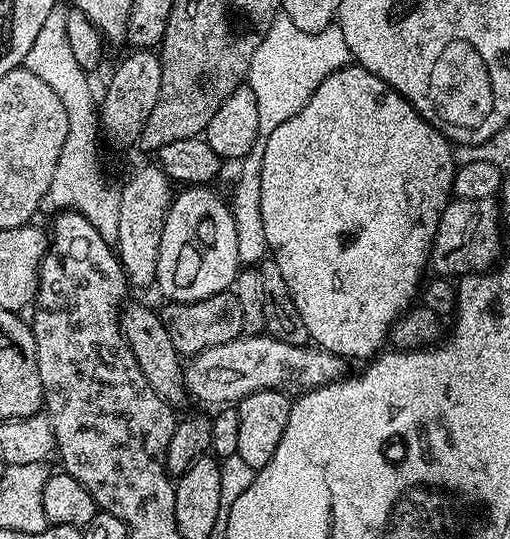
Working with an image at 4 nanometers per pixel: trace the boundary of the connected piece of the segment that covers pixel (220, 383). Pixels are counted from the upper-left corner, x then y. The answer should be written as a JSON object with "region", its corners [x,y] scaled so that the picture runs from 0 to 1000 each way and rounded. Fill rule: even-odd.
{"region":[[[475,622],[463,625],[453,636],[437,636],[429,644],[414,644],[406,651],[373,660],[363,686],[363,718],[369,731],[404,744],[418,755],[449,755],[469,748],[484,733],[500,733],[500,725],[547,725],[580,740],[594,729],[606,729],[612,722],[624,722],[635,714],[647,714],[653,707],[665,707],[678,698],[678,664],[645,655],[637,647],[625,647],[612,638],[573,640],[555,636],[547,629],[525,622]]]}

